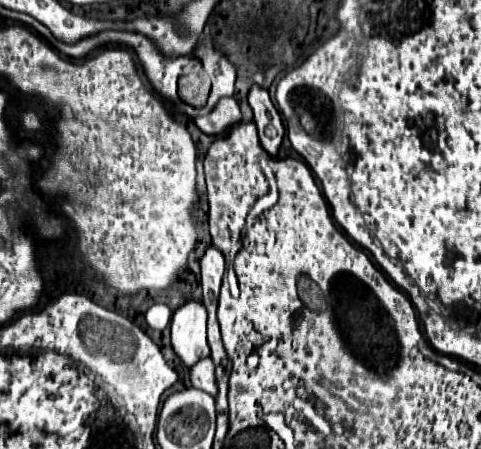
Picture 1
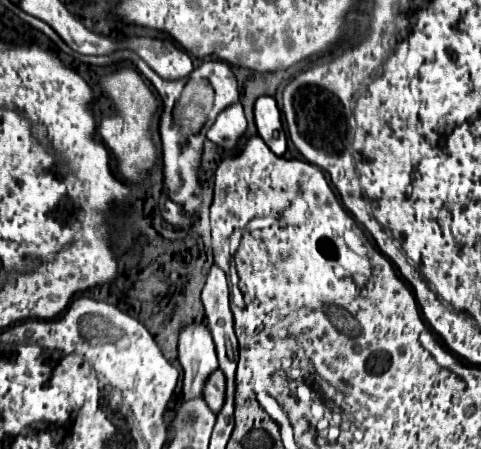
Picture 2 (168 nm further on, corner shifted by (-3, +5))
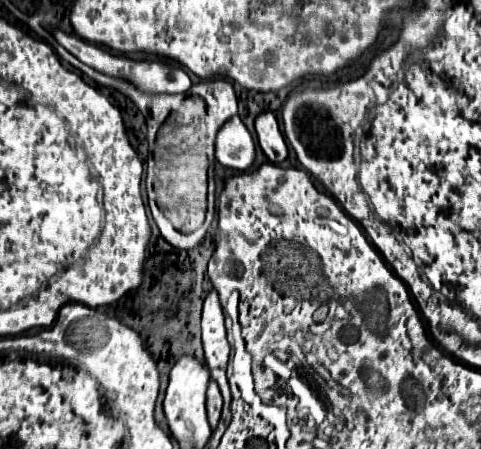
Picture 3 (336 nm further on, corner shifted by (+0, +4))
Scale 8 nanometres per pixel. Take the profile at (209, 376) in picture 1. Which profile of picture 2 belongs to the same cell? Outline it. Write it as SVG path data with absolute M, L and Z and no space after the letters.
M216 370L210 378L208 378L208 384L204 386L204 400L208 404L208 408L218 414L222 410L222 404L224 404L224 398L226 398L226 380L224 380L224 374L220 370Z

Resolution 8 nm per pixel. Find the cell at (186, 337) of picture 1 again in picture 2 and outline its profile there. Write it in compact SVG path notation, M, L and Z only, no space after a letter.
M190 324L180 332L178 360L182 366L182 400L202 396L208 376L218 368L212 336L204 324Z

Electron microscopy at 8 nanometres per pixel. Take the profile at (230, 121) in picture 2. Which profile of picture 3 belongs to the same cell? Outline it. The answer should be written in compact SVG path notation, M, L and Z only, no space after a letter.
M239 115L231 117L217 133L215 139L215 157L223 167L245 171L255 161L255 145L253 137L239 119Z

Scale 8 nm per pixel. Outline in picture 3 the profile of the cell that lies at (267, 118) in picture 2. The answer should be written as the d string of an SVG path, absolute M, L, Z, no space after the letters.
M271 111L259 113L255 119L255 131L257 131L257 141L267 155L271 163L281 163L287 157L287 143L283 139L283 133L279 129L277 117Z

